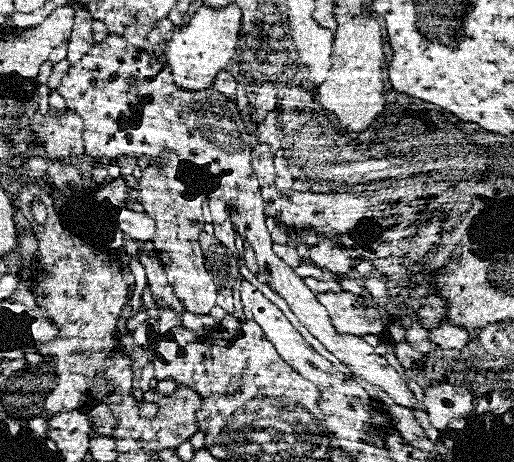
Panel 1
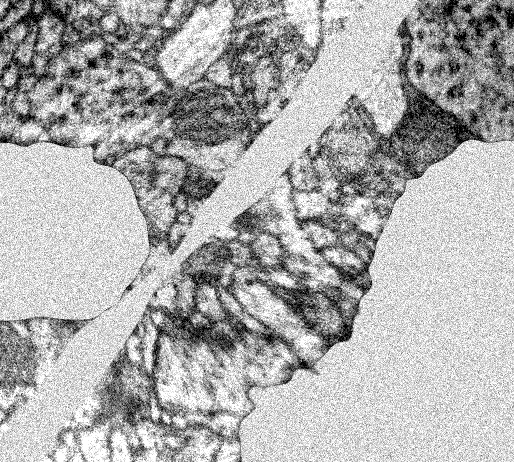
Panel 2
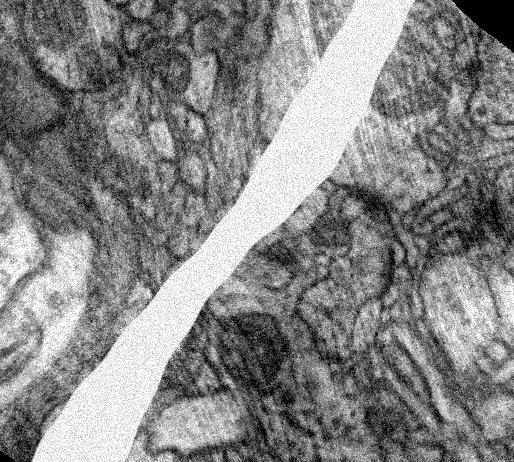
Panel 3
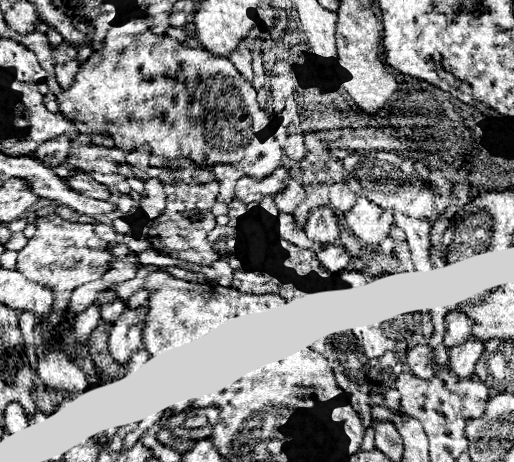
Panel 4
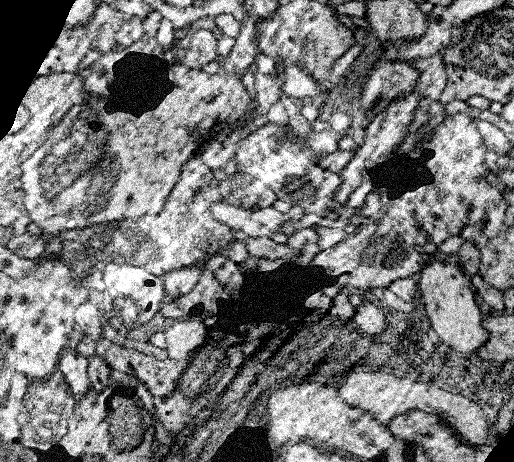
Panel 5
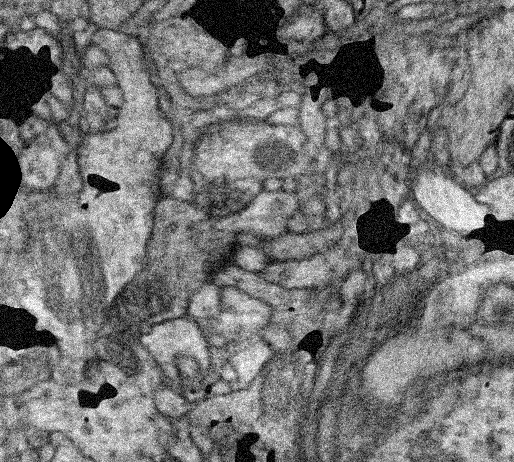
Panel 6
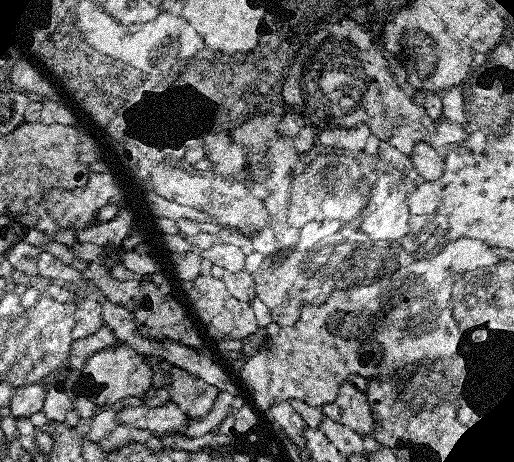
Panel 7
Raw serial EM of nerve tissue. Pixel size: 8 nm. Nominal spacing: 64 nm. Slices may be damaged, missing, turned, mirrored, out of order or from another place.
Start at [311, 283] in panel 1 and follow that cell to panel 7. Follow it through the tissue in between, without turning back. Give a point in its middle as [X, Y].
[312, 234]

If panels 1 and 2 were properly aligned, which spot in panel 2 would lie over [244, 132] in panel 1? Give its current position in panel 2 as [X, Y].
[237, 115]

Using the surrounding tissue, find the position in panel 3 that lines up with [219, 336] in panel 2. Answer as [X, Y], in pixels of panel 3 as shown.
[359, 190]

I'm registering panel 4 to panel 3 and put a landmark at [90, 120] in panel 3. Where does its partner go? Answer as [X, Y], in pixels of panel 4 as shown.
[438, 189]

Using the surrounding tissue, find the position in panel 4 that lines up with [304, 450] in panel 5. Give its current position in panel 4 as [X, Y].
[398, 59]

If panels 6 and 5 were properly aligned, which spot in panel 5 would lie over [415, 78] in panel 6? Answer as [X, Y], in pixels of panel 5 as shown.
[457, 192]

